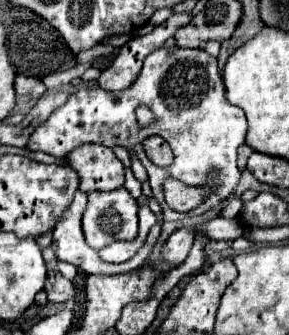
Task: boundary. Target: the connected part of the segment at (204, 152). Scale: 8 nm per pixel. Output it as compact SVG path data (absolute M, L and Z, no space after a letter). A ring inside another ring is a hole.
M159 48L151 52L141 68L141 74L137 80L121 92L107 92L103 88L79 88L75 90L69 100L55 108L51 116L35 128L31 134L25 150L27 152L47 152L59 158L65 158L71 154L81 144L103 144L103 146L123 146L129 150L135 150L137 158L145 166L149 174L149 182L153 188L155 200L163 208L163 218L165 220L185 220L191 216L199 216L221 202L225 202L237 182L239 182L239 170L237 170L237 146L245 142L245 132L247 132L247 120L241 108L229 104L225 100L225 88L217 70L217 58L207 54L205 50L197 48ZM137 106L149 106L155 122L151 126L141 126L137 122L135 110ZM157 134L167 140L167 144L173 150L173 164L171 168L157 168L149 158L145 158L141 142ZM209 170L217 170L221 174L221 182L215 184L215 188L209 192L209 196L199 204L199 208L193 208L187 214L175 212L165 204L163 198L163 180L173 176L187 186L197 186L203 188L207 186Z

